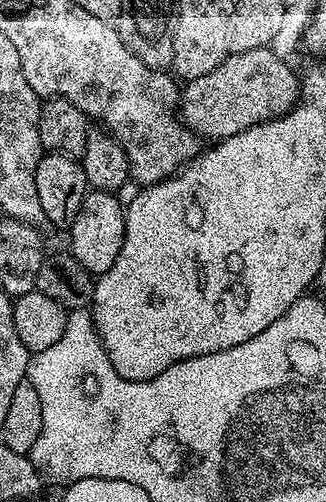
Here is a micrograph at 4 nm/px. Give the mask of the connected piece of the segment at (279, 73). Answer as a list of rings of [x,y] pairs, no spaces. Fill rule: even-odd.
[[[269,47],[231,53],[212,69],[212,73],[185,84],[181,114],[188,117],[195,132],[215,131],[218,137],[236,135],[258,123],[276,119],[291,110],[300,99],[300,79],[290,72],[290,65],[287,60],[276,57]]]

